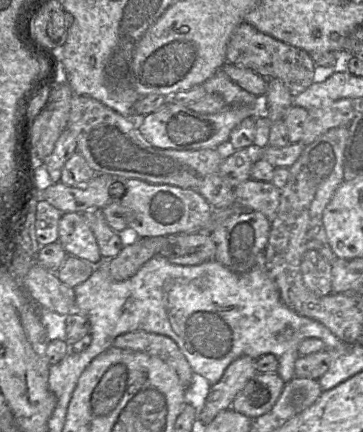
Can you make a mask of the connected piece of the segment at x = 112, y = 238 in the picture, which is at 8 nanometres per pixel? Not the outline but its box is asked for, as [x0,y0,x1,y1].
[82,209,124,257]

